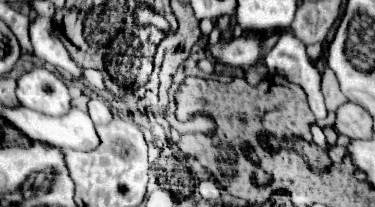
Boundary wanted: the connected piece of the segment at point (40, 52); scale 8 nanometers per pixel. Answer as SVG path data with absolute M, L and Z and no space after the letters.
M36 18L30 24L30 40L34 46L34 54L44 62L56 66L58 70L68 70L76 80L84 76L84 68L78 66L70 52L64 48L60 38L54 34L54 24L48 18Z

